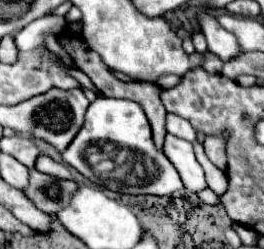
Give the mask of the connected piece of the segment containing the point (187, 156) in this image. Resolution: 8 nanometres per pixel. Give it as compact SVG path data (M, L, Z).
M166 134L166 138L164 138L164 154L174 164L174 168L178 170L178 174L180 174L186 188L190 188L192 192L198 192L198 190L206 188L204 170L198 164L190 142L186 142L186 140L178 138L178 136Z

